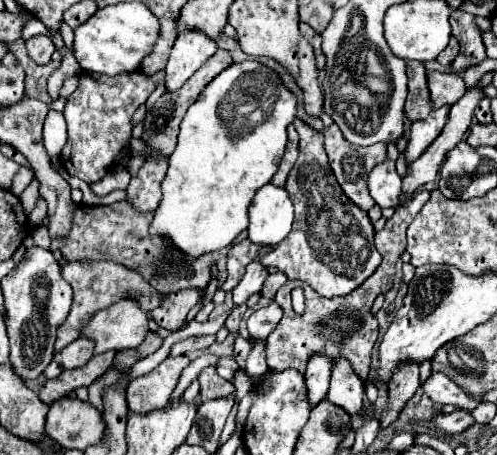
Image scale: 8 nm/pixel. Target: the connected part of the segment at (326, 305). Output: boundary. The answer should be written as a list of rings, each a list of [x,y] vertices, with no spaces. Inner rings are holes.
[[[419,191],[409,203],[409,207],[401,207],[401,211],[395,211],[395,215],[387,221],[385,229],[375,233],[375,247],[381,253],[383,261],[375,269],[375,273],[347,297],[325,299],[317,295],[307,283],[297,283],[297,281],[287,281],[285,287],[277,291],[275,301],[283,307],[283,319],[279,321],[277,329],[267,337],[267,367],[271,371],[283,371],[283,369],[293,367],[303,373],[305,363],[309,361],[309,355],[313,351],[325,351],[327,355],[333,355],[333,359],[337,359],[337,355],[347,355],[347,359],[353,363],[353,369],[357,371],[361,379],[369,375],[371,349],[377,341],[377,319],[369,313],[369,309],[377,295],[387,293],[391,289],[393,277],[395,277],[395,263],[399,255],[405,251],[405,243],[407,243],[405,231],[409,223],[415,219],[415,215],[419,213],[419,209],[423,207],[423,203],[429,201],[429,195],[431,195],[429,191]],[[295,287],[301,287],[305,293],[305,315],[303,317],[299,317],[291,307],[291,291]]]

